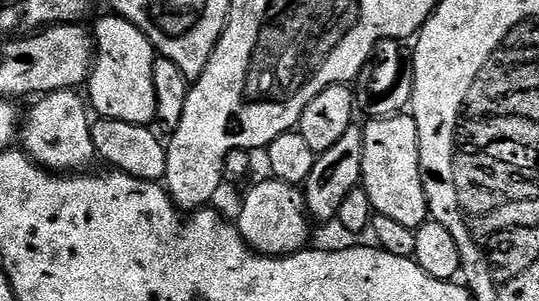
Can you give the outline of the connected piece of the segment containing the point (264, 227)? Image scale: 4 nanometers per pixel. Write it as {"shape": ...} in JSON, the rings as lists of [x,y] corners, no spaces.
{"shape":[[[266,177],[244,195],[238,226],[240,235],[253,251],[261,255],[292,255],[309,246],[308,223],[310,216],[304,206],[304,193],[299,186],[286,184],[281,179]]]}

